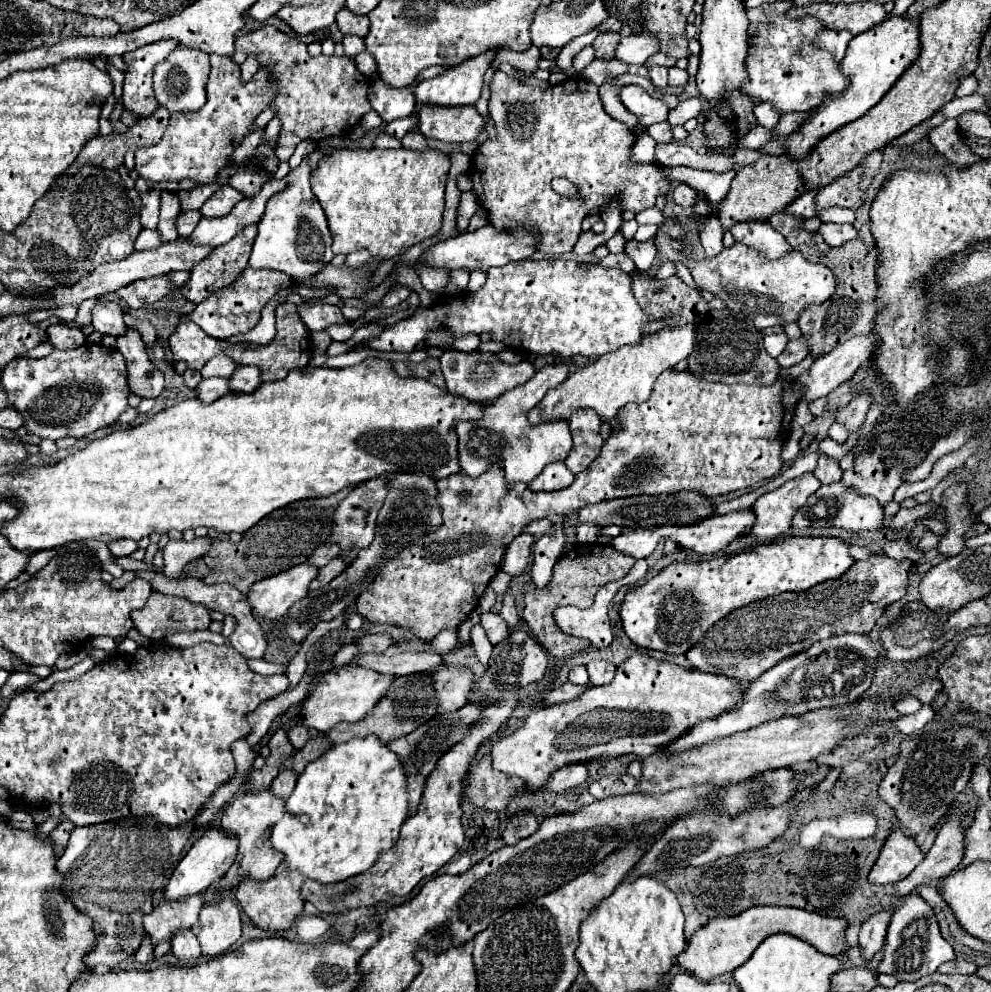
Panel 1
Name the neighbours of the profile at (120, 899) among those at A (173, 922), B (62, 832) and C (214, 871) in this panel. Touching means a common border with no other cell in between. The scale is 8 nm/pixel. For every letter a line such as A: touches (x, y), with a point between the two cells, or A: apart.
A: touches (142, 921)
B: touches (69, 837)
C: touches (171, 873)

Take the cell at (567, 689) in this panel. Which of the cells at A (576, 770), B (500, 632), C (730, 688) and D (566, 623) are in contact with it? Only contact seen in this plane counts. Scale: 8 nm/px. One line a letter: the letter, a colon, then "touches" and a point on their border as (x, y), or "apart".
A: apart
B: apart
C: touches (561, 702)
D: apart

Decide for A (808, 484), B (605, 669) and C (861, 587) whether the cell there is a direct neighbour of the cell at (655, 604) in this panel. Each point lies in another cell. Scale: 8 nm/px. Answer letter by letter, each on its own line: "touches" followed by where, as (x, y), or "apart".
A: touches (777, 537)
B: apart
C: touches (767, 597)

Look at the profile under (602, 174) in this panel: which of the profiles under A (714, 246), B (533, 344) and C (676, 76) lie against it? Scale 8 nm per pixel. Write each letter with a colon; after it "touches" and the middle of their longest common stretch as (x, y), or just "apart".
A: apart
B: touches (559, 256)
C: apart

